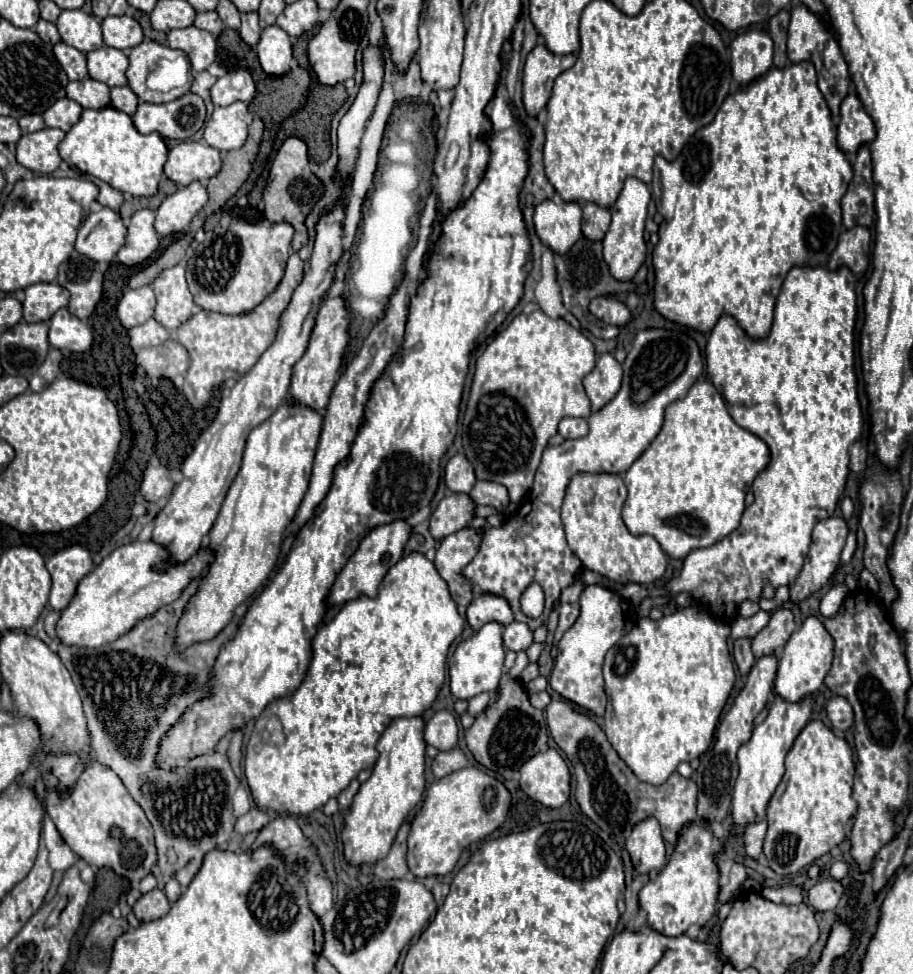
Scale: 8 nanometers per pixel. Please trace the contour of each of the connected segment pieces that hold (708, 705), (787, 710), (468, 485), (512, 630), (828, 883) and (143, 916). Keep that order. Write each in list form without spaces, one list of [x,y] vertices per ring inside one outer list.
[[[680,607],[670,615],[654,621],[642,617],[604,659],[607,705],[604,731],[616,753],[634,771],[640,781],[662,785],[682,761],[700,757],[712,745],[720,713],[734,687],[734,663],[728,651],[730,625],[712,619],[700,607]]]
[[[780,695],[772,697],[772,703],[768,705],[768,717],[754,727],[752,737],[740,747],[738,751],[738,765],[740,773],[734,785],[734,797],[732,797],[732,813],[734,813],[734,833],[744,833],[746,823],[750,821],[762,821],[766,819],[766,805],[780,783],[784,775],[784,757],[790,751],[794,739],[804,729],[812,713],[812,697],[804,697],[798,703],[784,701]]]
[[[456,453],[448,461],[444,479],[446,479],[448,489],[452,489],[454,493],[470,493],[472,491],[472,485],[476,483],[476,475],[474,475],[472,463],[464,457],[464,453]]]
[[[512,621],[504,627],[504,647],[510,651],[524,651],[532,645],[532,629],[526,623]]]
[[[824,879],[808,889],[808,903],[820,913],[830,911],[830,909],[836,909],[842,893],[844,893],[844,887],[840,881]]]
[[[152,889],[144,893],[136,903],[134,903],[134,913],[140,921],[152,921],[160,919],[168,913],[170,903],[166,899],[166,893],[162,889]]]

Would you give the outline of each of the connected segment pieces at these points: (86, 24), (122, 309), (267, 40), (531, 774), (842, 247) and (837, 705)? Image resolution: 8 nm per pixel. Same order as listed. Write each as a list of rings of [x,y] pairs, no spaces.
[[[82,9],[62,11],[62,15],[56,21],[56,27],[60,31],[62,41],[70,47],[76,47],[82,53],[104,45],[100,21],[94,15],[84,13]]]
[[[150,285],[140,287],[140,289],[127,287],[125,290],[116,307],[116,313],[118,313],[118,319],[122,321],[122,325],[126,329],[132,329],[136,325],[146,323],[154,315],[156,297],[154,297],[154,291]]]
[[[270,25],[262,31],[256,53],[258,53],[262,69],[268,75],[284,75],[290,71],[292,41],[288,33],[280,29],[278,25]]]
[[[556,749],[536,753],[520,767],[520,789],[546,807],[562,807],[570,797],[570,769]]]
[[[856,225],[852,229],[846,229],[840,239],[836,249],[830,255],[828,267],[836,269],[840,265],[850,267],[856,275],[864,273],[870,261],[870,229]]]
[[[834,695],[834,697],[828,701],[828,705],[826,705],[826,713],[828,713],[828,719],[830,719],[830,723],[834,725],[834,729],[846,731],[846,729],[850,729],[852,723],[854,723],[852,707],[850,707],[850,703],[848,703],[844,697]]]

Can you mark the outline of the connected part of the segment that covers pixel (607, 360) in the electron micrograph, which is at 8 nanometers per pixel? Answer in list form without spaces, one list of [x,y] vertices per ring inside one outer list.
[[[602,353],[596,361],[594,371],[584,377],[584,389],[592,401],[592,411],[600,411],[616,395],[620,385],[622,385],[620,363],[612,357],[612,353]]]

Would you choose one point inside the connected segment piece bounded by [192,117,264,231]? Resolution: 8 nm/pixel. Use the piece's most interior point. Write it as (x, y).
(237, 165)

